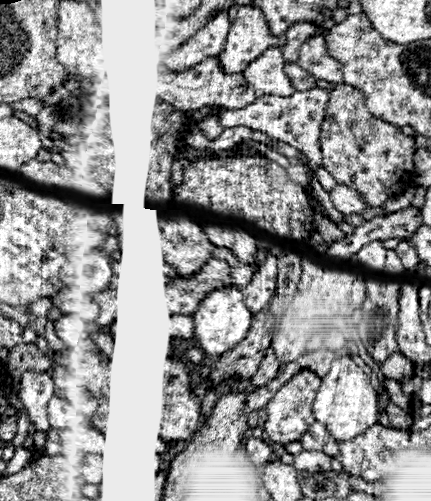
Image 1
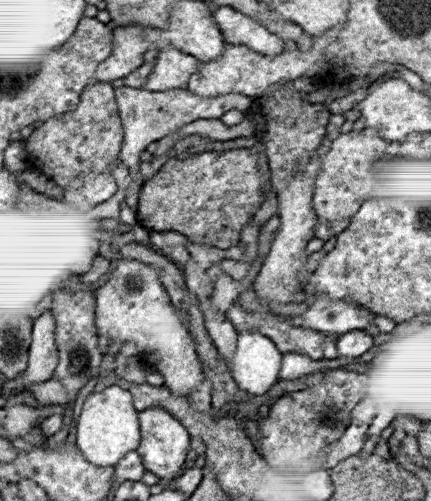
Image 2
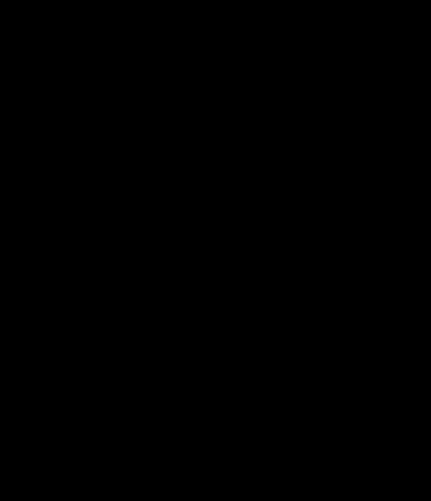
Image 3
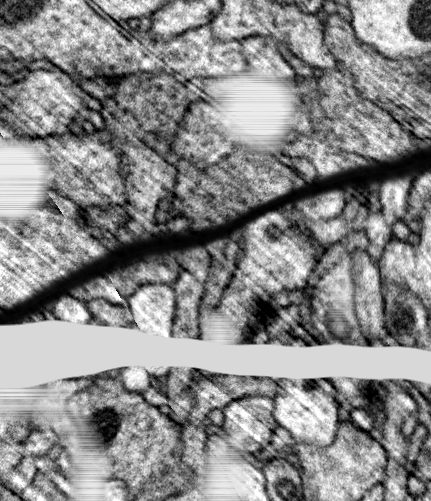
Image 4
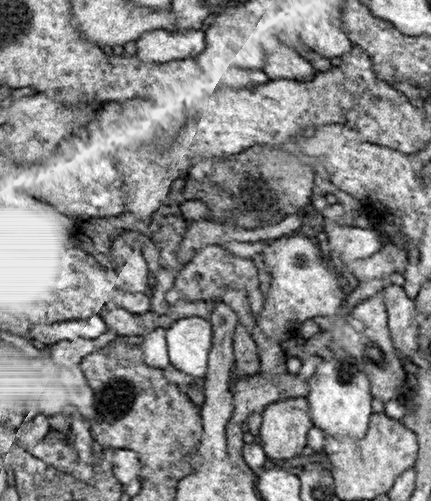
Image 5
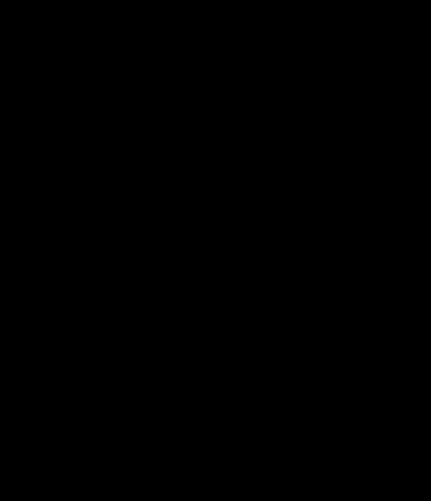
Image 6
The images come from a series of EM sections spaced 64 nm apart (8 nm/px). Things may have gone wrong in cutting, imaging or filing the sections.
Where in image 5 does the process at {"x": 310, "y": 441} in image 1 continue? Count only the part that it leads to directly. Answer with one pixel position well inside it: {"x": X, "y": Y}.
{"x": 317, "y": 437}

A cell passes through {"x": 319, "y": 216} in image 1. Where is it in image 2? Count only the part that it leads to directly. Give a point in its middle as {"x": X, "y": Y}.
{"x": 114, "y": 226}

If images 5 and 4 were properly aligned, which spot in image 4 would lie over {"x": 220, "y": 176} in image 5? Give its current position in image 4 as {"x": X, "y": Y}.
{"x": 204, "y": 188}

